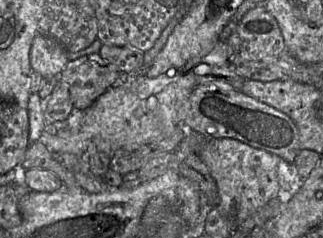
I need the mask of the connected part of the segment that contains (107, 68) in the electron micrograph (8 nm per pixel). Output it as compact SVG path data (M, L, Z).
M99 52L69 60L61 72L61 80L69 85L74 107L86 110L122 75L117 65L104 59Z

